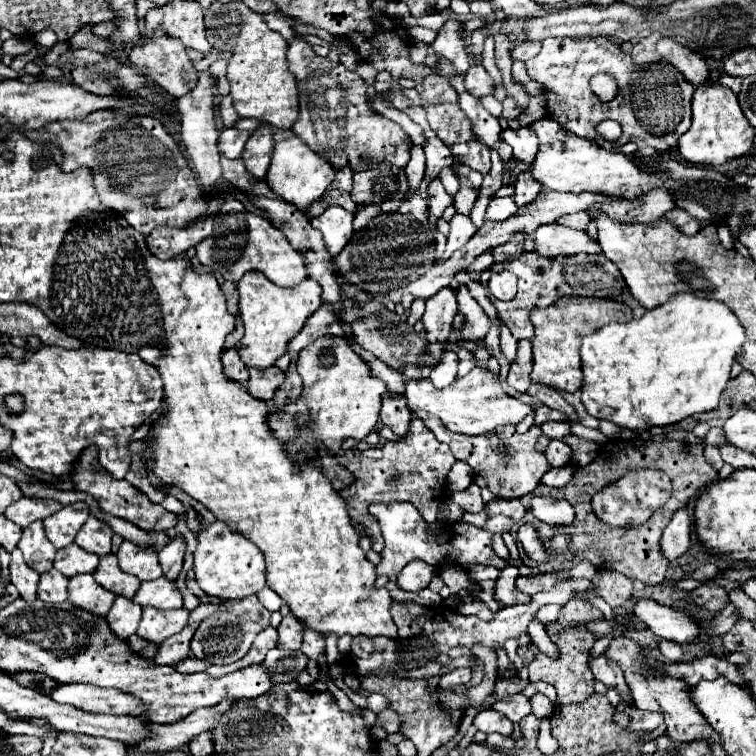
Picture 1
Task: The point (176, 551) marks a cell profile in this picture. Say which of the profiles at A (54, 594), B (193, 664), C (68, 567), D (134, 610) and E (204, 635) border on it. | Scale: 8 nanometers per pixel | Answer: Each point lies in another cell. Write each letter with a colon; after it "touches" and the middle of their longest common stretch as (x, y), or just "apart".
A: apart
B: apart
C: apart
D: apart
E: apart

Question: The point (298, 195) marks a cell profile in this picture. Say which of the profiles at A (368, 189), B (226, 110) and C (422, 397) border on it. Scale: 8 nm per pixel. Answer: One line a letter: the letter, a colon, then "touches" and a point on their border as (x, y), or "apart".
A: apart
B: apart
C: apart

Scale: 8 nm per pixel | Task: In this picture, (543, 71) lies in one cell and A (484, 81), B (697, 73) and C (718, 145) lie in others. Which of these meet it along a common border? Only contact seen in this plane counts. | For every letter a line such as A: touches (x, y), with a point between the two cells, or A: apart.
A: apart
B: touches (679, 71)
C: touches (691, 116)

